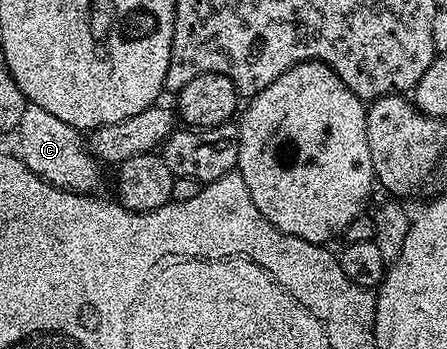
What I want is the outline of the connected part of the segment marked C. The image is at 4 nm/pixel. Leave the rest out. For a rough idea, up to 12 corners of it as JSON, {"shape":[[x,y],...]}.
{"shape":[[25,104],[18,156],[71,193],[97,192],[85,134]]}

